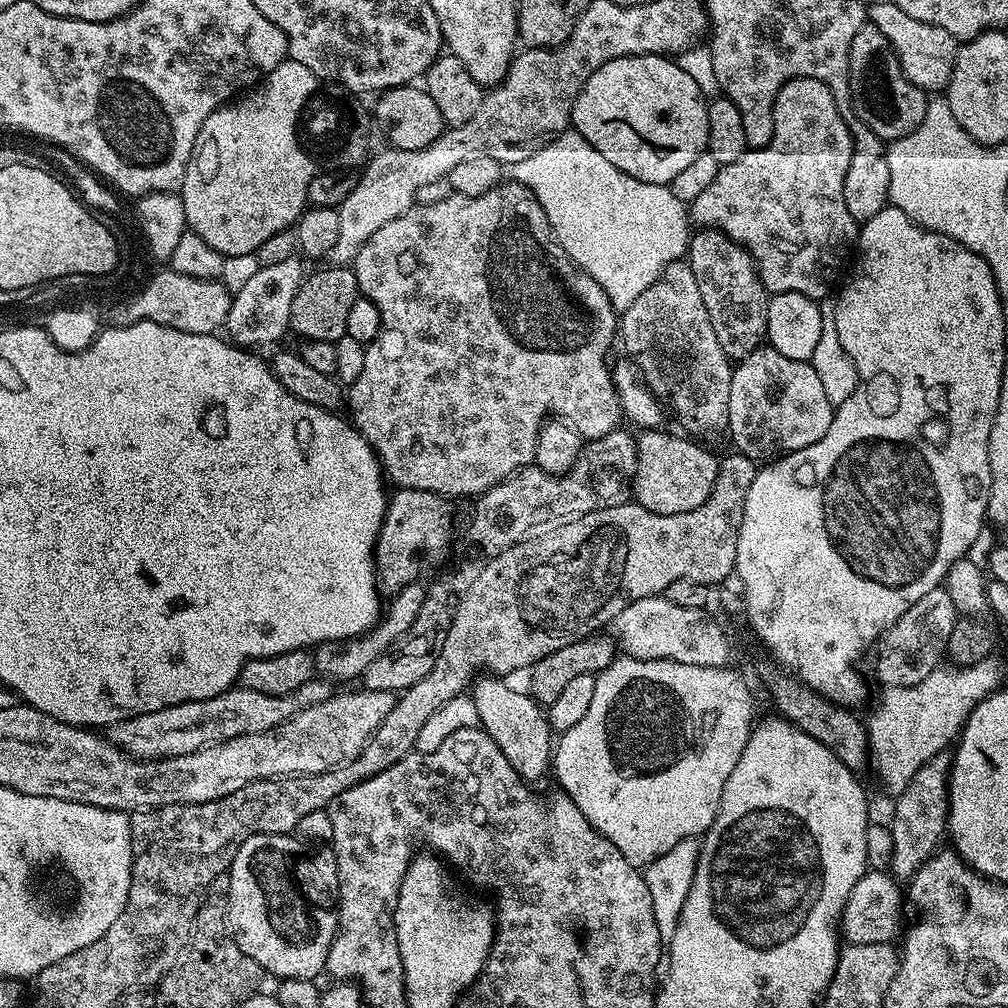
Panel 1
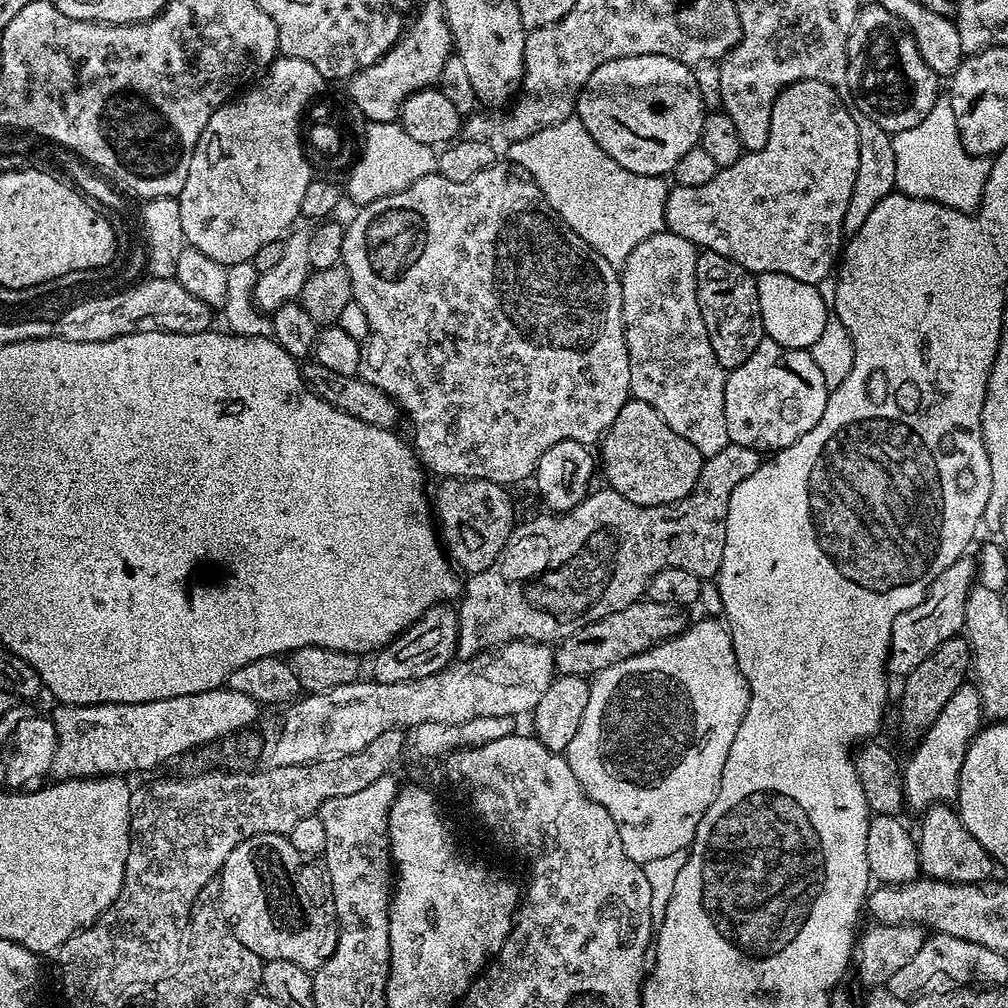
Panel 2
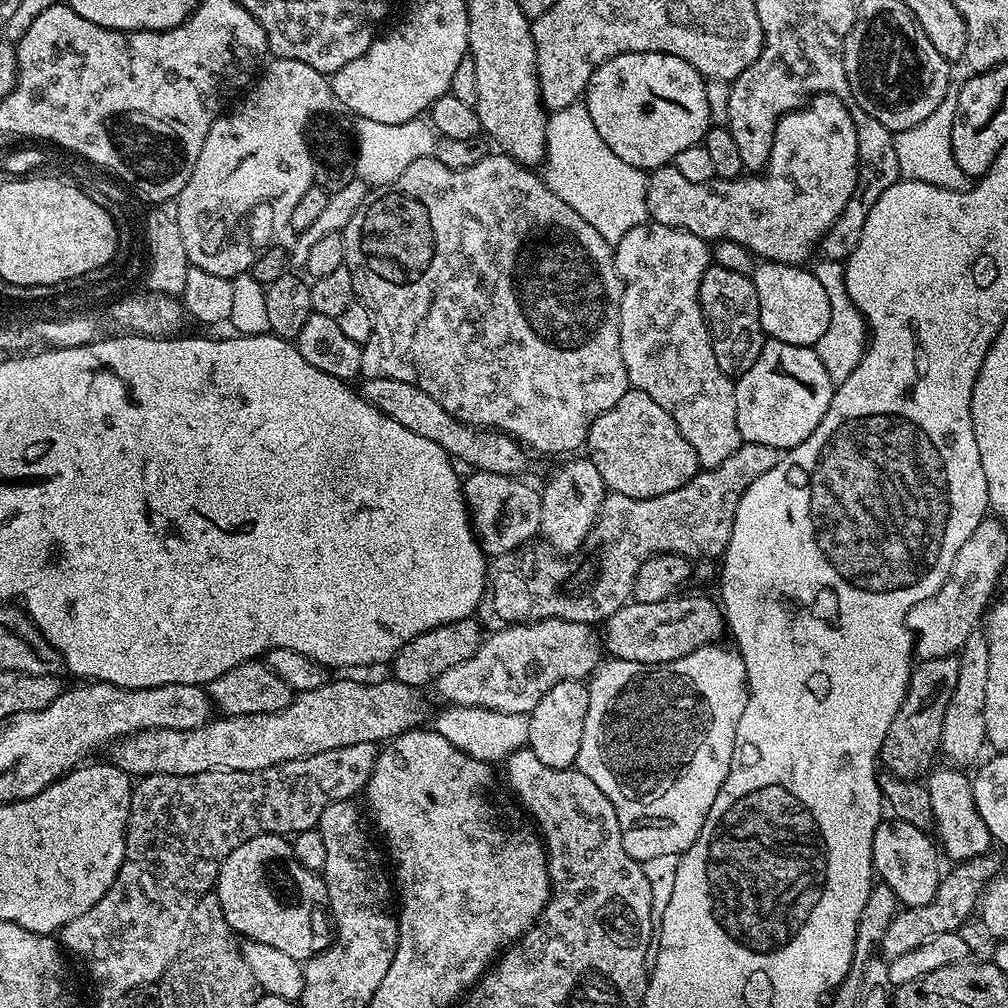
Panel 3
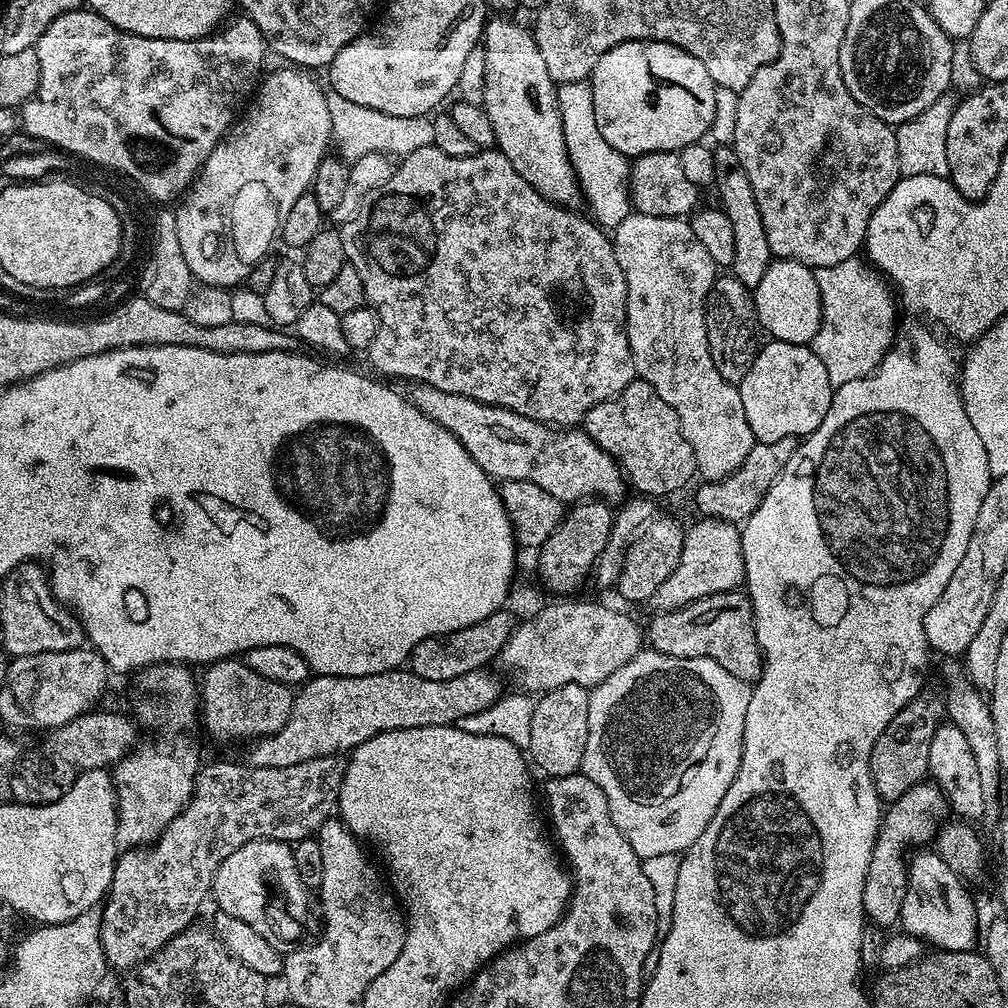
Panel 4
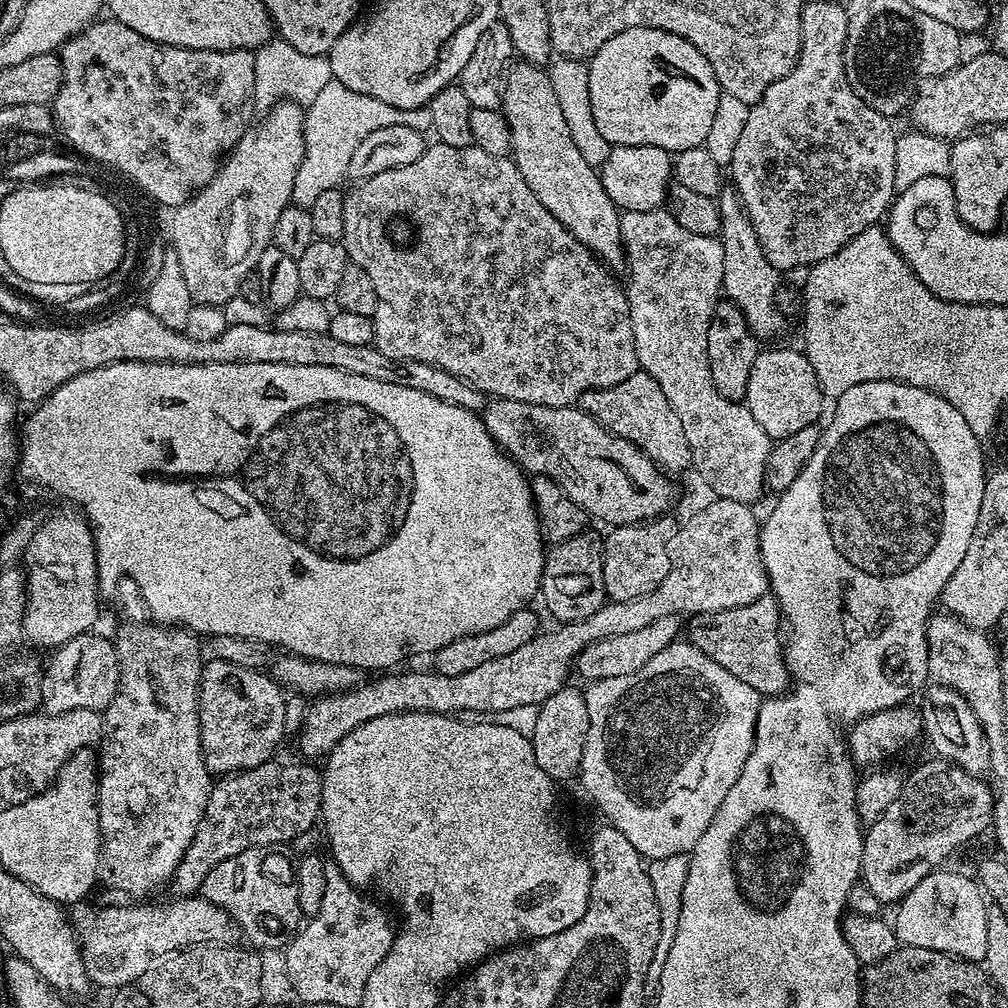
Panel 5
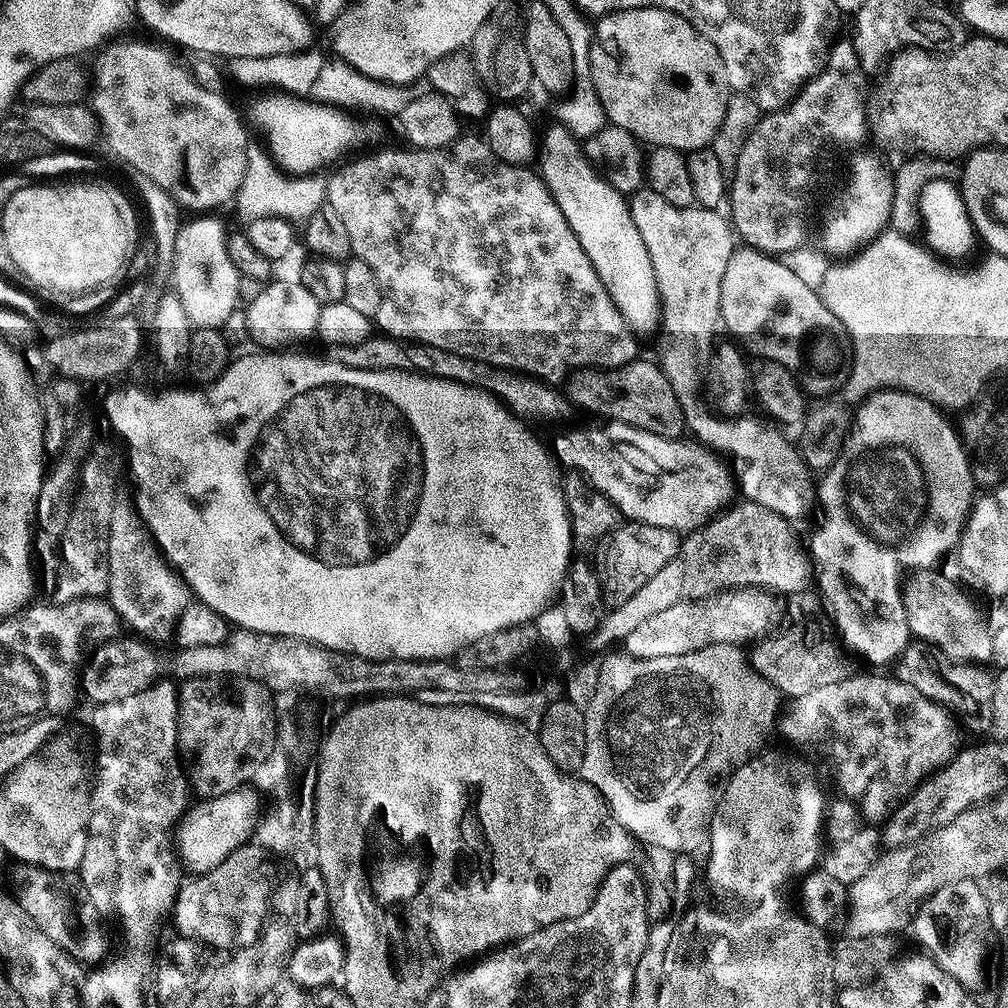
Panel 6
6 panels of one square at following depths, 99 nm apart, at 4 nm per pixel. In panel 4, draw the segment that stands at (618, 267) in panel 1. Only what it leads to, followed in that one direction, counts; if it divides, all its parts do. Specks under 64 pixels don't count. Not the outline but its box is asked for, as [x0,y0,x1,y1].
[556,80,629,230]

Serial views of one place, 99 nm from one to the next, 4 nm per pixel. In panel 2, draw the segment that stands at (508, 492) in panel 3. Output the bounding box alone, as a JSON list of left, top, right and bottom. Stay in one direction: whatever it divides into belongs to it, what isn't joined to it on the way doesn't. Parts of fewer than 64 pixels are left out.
[434,478,518,573]

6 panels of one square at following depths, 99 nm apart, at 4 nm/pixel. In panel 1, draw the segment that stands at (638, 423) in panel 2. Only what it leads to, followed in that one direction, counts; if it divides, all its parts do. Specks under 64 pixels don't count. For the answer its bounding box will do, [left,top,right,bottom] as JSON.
[634,430,720,514]

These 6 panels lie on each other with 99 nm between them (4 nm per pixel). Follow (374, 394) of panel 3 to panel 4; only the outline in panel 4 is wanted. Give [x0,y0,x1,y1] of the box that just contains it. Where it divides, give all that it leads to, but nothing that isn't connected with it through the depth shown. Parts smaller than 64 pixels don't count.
[406,382,626,506]

